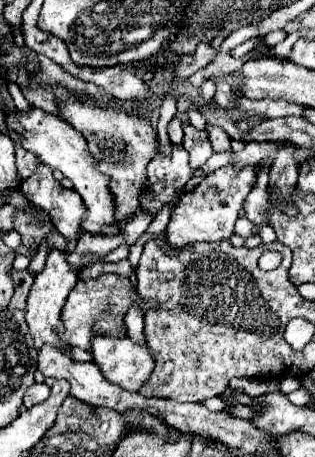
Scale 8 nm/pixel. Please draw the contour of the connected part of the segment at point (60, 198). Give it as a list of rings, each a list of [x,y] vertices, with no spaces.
[[[40,165],[40,171],[24,179],[20,191],[24,191],[32,203],[50,213],[52,225],[58,233],[62,233],[68,241],[78,241],[82,233],[82,217],[86,213],[84,201],[74,189],[64,189],[58,181],[54,181],[48,165]]]

